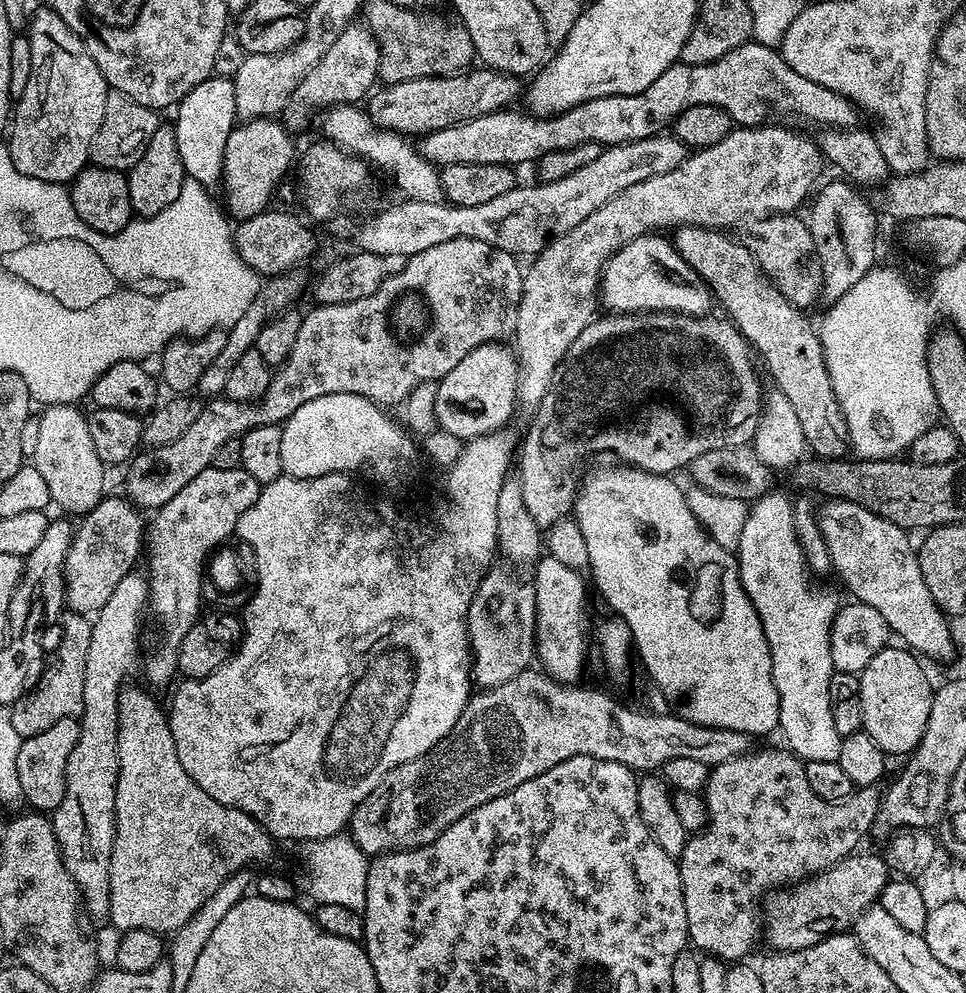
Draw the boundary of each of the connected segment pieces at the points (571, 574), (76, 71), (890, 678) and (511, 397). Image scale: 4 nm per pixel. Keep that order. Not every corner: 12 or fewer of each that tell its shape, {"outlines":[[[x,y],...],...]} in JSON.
{"outlines":[[[544,554],[534,565],[536,656],[575,685],[590,628],[584,579]],[[54,10],[26,24],[30,82],[6,143],[22,174],[67,185],[110,89]],[[907,647],[859,677],[863,731],[903,757],[926,730],[934,684]],[[493,342],[438,381],[439,431],[467,442],[517,407],[519,359]]]}

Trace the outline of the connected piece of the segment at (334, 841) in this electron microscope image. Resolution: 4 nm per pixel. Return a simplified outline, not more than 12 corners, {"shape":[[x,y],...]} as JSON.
{"shape":[[351,835],[310,840],[300,856],[316,904],[360,912],[369,857]]}

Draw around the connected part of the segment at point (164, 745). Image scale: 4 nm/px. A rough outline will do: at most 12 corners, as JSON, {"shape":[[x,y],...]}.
{"shape":[[118,698],[107,919],[177,932],[273,837]]}

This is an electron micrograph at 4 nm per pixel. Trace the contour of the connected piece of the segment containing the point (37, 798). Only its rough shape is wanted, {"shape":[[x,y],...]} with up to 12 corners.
{"shape":[[61,718],[18,750],[23,803],[51,814],[66,794],[80,721]]}

